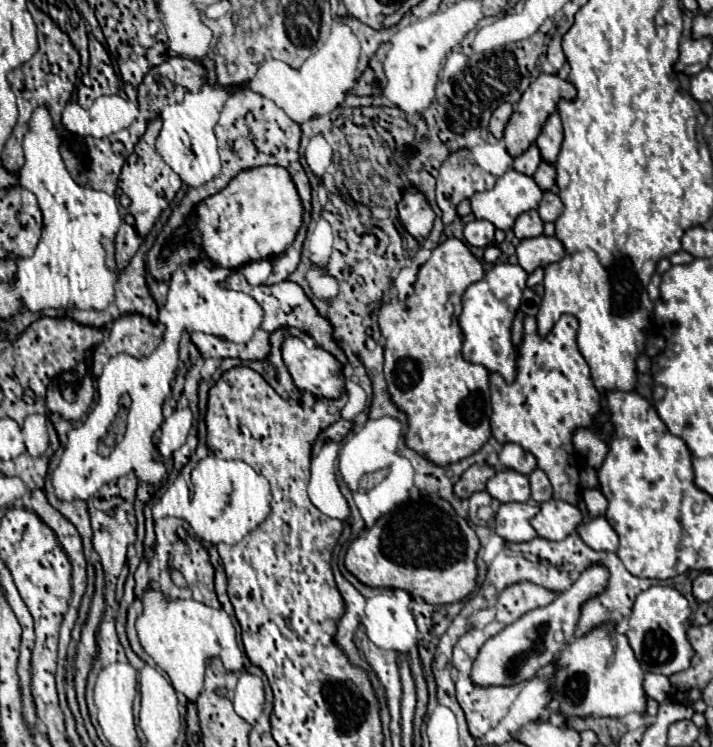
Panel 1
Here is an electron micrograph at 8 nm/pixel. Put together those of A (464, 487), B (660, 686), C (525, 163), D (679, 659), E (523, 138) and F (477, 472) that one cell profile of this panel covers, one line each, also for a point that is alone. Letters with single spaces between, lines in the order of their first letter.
A F
B
C
D
E

